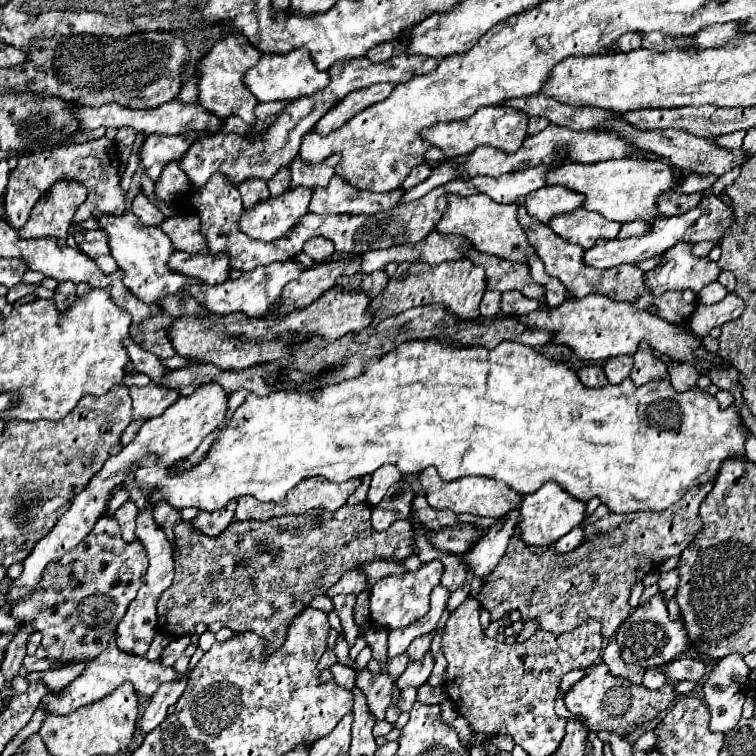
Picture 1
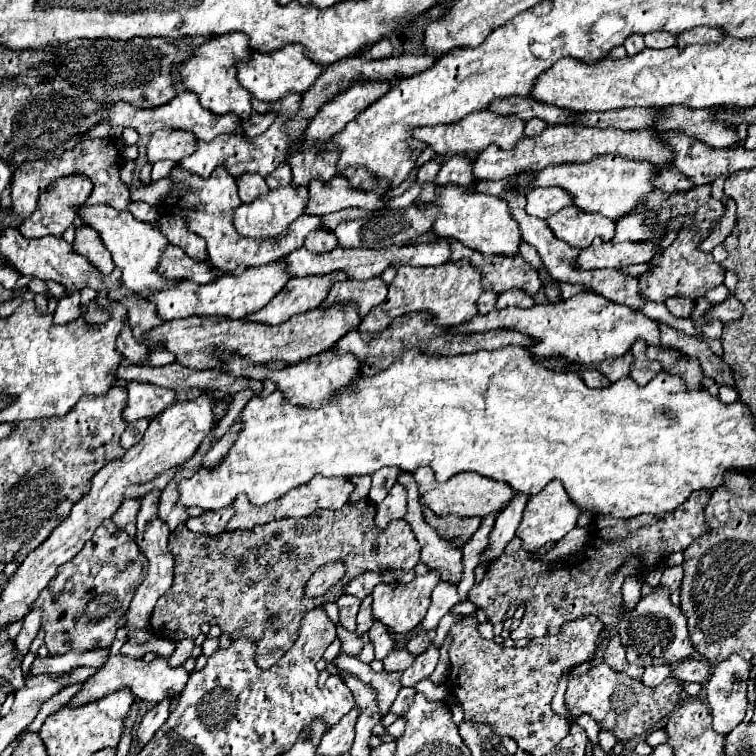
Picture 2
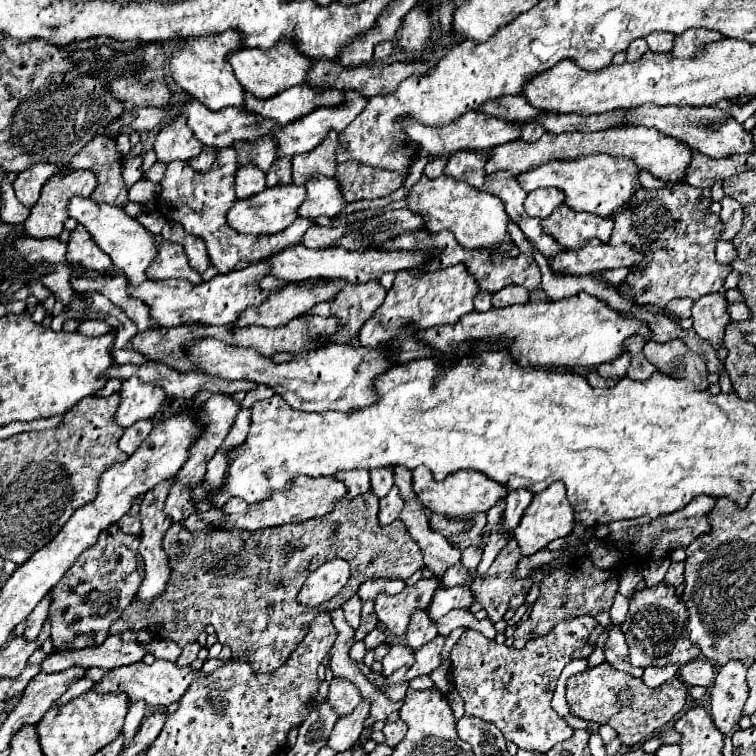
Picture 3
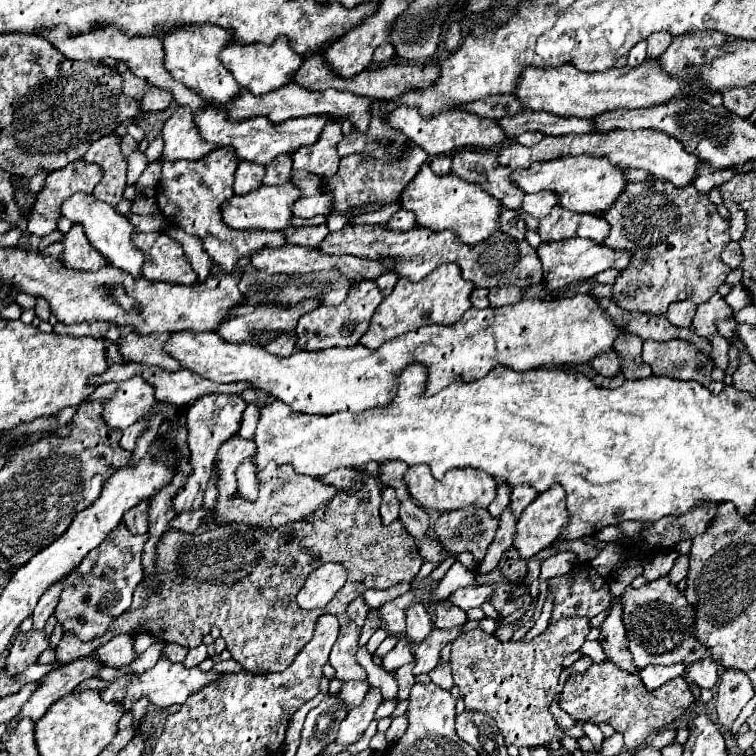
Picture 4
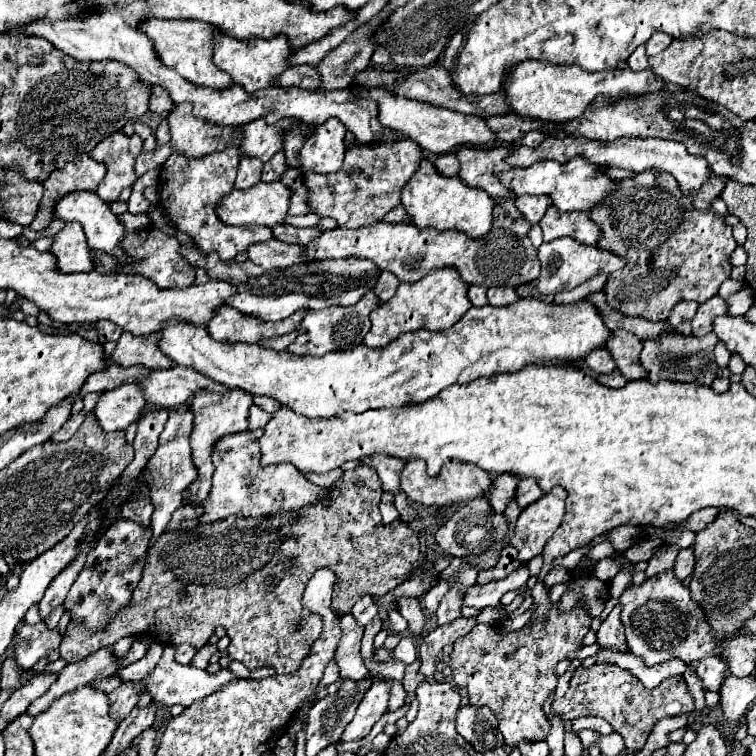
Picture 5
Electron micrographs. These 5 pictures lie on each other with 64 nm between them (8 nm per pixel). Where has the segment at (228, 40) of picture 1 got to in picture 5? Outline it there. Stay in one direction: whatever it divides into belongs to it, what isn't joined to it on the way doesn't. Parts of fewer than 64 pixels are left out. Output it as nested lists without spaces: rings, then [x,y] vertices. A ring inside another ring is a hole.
[[[152,18],[144,24],[140,24],[140,32],[144,32],[154,42],[154,48],[156,48],[162,64],[168,68],[174,68],[184,80],[188,80],[200,88],[212,88],[212,90],[226,90],[232,86],[232,78],[228,74],[224,74],[212,62],[212,40],[216,40],[216,36],[220,34],[220,30],[212,28],[212,24],[204,24],[198,20]]]

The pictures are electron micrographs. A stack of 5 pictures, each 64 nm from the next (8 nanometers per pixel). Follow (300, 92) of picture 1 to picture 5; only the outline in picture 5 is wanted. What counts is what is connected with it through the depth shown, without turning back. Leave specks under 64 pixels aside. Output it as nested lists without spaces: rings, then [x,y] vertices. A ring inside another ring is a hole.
[[[222,34],[216,38],[216,46],[214,46],[214,62],[218,64],[218,68],[228,72],[232,76],[232,80],[236,84],[244,86],[244,90],[248,94],[272,86],[276,82],[276,76],[280,76],[280,72],[284,72],[292,66],[290,58],[292,58],[292,50],[290,50],[286,36],[274,36],[270,40],[254,38],[254,40],[240,42],[236,38]]]

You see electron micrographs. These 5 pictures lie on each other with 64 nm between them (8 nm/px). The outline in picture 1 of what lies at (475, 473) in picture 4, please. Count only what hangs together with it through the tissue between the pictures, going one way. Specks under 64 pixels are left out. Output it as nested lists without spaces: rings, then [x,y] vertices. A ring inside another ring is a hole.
[[[430,466],[430,468],[420,472],[420,480],[422,480],[424,494],[428,498],[428,504],[432,508],[438,508],[438,510],[440,508],[450,508],[456,514],[488,516],[488,518],[496,518],[498,520],[498,518],[504,518],[510,510],[514,510],[522,502],[522,496],[518,492],[512,492],[504,484],[500,484],[496,480],[482,478],[482,476],[470,476],[470,478],[444,482],[444,480],[440,480],[440,474],[436,472],[436,468]]]

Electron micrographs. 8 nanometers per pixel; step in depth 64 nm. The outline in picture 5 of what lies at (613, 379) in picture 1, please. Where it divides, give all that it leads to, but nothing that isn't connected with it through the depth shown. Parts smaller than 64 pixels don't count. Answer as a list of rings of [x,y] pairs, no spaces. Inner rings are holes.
[[[606,348],[592,350],[592,352],[586,356],[586,364],[588,364],[596,374],[608,374],[608,372],[614,372],[614,370],[616,370],[616,362],[614,362],[612,354],[610,354]]]

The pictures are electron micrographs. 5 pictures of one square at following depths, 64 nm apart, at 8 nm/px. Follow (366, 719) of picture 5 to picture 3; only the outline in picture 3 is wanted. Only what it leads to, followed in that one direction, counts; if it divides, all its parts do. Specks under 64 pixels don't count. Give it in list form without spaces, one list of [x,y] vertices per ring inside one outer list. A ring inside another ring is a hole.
[[[362,700],[362,702],[358,704],[358,708],[354,708],[348,716],[340,718],[340,720],[336,722],[332,734],[328,736],[326,746],[332,748],[332,750],[336,750],[336,752],[350,750],[350,748],[356,744],[356,740],[360,738],[362,722],[364,722],[368,710],[370,710],[370,702]]]

